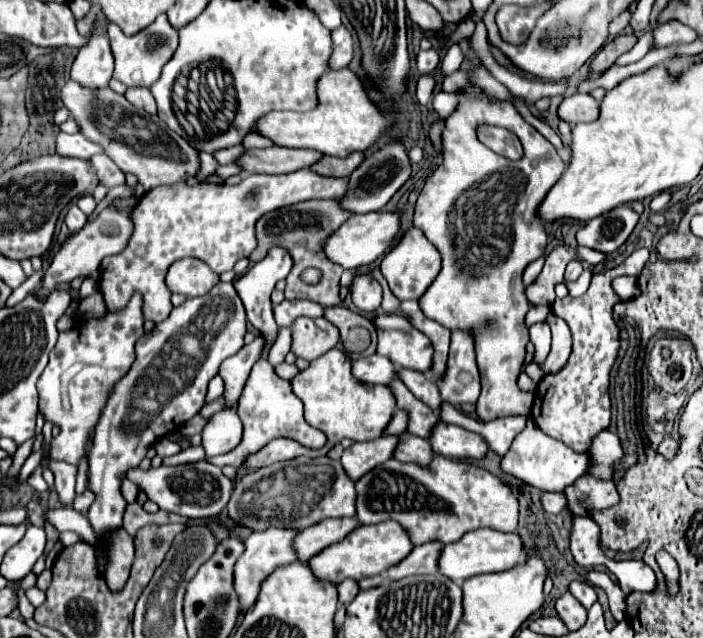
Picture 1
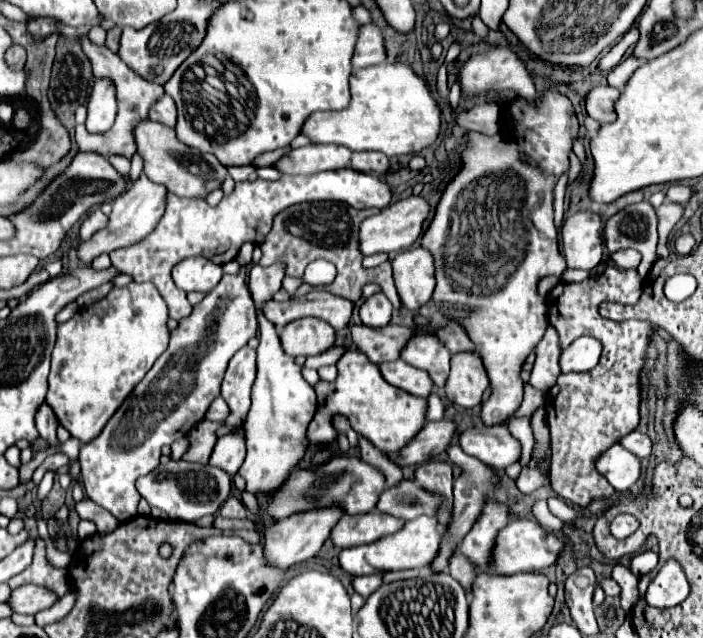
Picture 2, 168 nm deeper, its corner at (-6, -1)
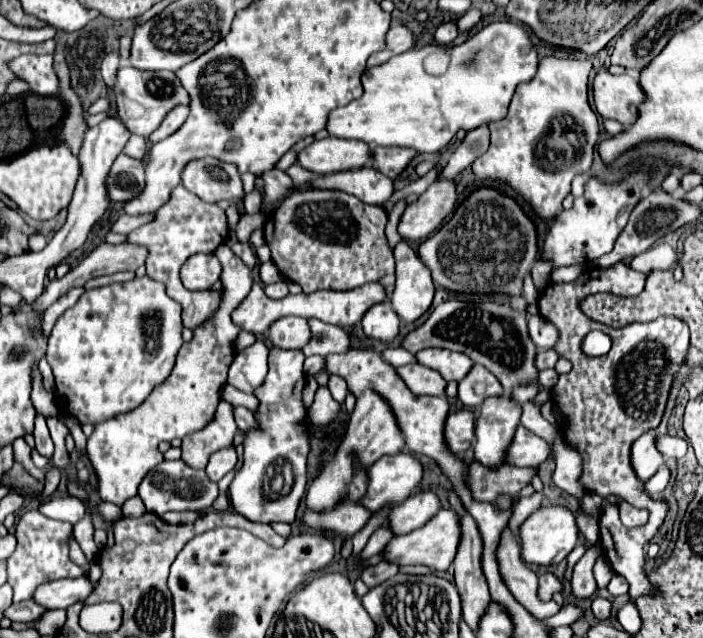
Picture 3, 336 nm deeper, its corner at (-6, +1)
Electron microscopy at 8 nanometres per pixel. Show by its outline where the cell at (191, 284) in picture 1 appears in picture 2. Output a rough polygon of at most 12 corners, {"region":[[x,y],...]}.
{"region":[[205,256],[185,258],[173,268],[183,292],[211,292],[221,266]]}

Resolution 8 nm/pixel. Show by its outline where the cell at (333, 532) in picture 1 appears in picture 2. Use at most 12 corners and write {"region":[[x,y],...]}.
{"region":[[379,512],[343,514],[329,538],[337,548],[375,542],[403,520]]}

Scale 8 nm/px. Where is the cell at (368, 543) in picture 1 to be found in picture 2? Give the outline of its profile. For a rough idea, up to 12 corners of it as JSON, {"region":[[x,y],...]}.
{"region":[[419,516],[395,534],[345,548],[351,576],[425,568],[439,550],[439,524]]}

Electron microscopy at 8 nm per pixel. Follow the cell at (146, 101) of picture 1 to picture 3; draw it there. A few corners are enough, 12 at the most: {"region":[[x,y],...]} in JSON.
{"region":[[177,106],[149,136],[155,142],[171,136],[189,116],[187,106]]}

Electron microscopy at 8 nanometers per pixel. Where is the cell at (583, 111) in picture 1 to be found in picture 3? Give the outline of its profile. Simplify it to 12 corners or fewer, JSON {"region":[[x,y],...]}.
{"region":[[599,72],[593,102],[603,118],[631,126],[647,100],[629,74]]}

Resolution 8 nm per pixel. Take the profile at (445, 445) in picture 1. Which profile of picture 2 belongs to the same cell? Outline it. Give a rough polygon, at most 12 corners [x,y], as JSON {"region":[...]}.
{"region":[[505,426],[459,432],[465,454],[497,470],[521,456]]}

